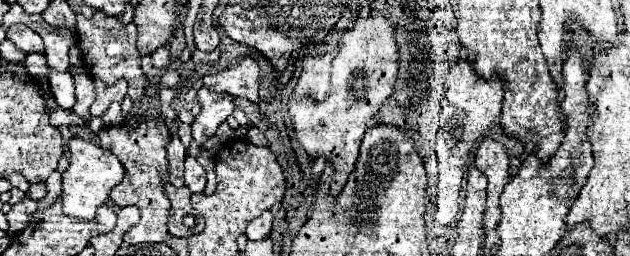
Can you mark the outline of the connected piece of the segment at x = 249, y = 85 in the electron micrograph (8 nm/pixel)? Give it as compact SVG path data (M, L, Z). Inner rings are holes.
M244 58L240 64L234 64L218 74L203 77L203 84L214 92L246 96L252 102L258 102L258 64L252 58Z

